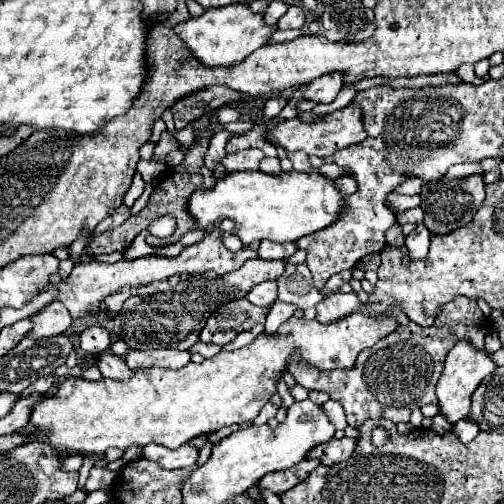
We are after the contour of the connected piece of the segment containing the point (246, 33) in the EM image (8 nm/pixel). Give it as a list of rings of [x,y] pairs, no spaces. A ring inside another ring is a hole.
[[[233,3],[229,7],[205,11],[197,19],[179,23],[175,29],[177,35],[187,43],[187,47],[197,55],[201,63],[207,63],[209,67],[217,67],[217,65],[231,67],[235,63],[241,63],[247,55],[251,55],[259,47],[267,45],[271,35],[277,31],[277,25],[267,25],[263,21],[263,15],[253,13],[249,5]]]

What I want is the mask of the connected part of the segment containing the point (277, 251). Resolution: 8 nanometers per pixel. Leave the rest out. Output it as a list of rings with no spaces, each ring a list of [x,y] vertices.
[[[261,241],[259,245],[259,257],[261,259],[285,259],[297,251],[295,243],[271,243]]]

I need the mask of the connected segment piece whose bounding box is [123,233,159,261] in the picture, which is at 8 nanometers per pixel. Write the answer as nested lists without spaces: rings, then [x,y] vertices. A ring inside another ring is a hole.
[[[141,233],[141,235],[135,237],[135,241],[131,243],[131,247],[125,249],[123,259],[133,261],[133,259],[139,259],[139,257],[149,257],[149,255],[159,255],[159,253],[157,253],[155,247],[149,247],[149,245],[145,243],[145,235]]]

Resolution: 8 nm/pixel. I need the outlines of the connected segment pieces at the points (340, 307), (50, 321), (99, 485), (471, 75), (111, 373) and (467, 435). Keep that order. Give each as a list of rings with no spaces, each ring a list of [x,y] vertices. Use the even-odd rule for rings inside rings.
[[[335,293],[317,305],[317,321],[333,323],[357,309],[363,309],[363,305],[355,293]]]
[[[57,301],[49,303],[39,315],[33,315],[31,321],[33,321],[33,329],[29,331],[27,337],[33,337],[33,339],[55,337],[75,325],[75,319],[69,315],[67,307]]]
[[[93,467],[89,473],[89,479],[85,483],[85,491],[97,491],[97,489],[109,489],[117,479],[115,471],[109,471],[107,467]]]
[[[463,64],[457,71],[454,72],[454,74],[460,77],[464,82],[471,82],[474,85],[480,85],[484,82],[483,78],[475,75],[474,67],[471,64]]]
[[[99,353],[99,371],[103,377],[109,377],[109,379],[129,379],[131,377],[131,369],[127,367],[125,359],[123,357],[117,357],[113,353]]]
[[[463,419],[463,421],[459,421],[459,423],[453,425],[453,433],[457,435],[457,439],[459,439],[461,443],[469,443],[469,441],[473,441],[473,439],[477,437],[479,427],[477,427],[477,423]]]

